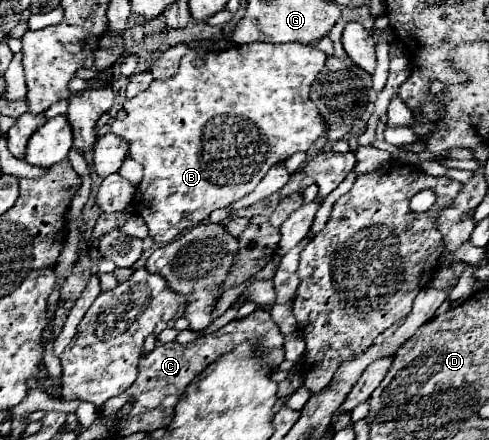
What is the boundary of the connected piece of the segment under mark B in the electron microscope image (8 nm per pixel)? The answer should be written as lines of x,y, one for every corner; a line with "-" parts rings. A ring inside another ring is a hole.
248,43
224,51
190,49
182,57
176,77
152,81
146,91
124,101
128,117
114,121
110,131
130,143
130,157
144,167
144,177
132,205
134,213
146,221
156,243
176,239
214,209
242,199
262,181
272,165
286,161
298,151
308,151
326,133
324,119
310,101
310,85
322,71
324,61
326,55
318,47
300,43
-
194,59
204,59
204,65
194,67

